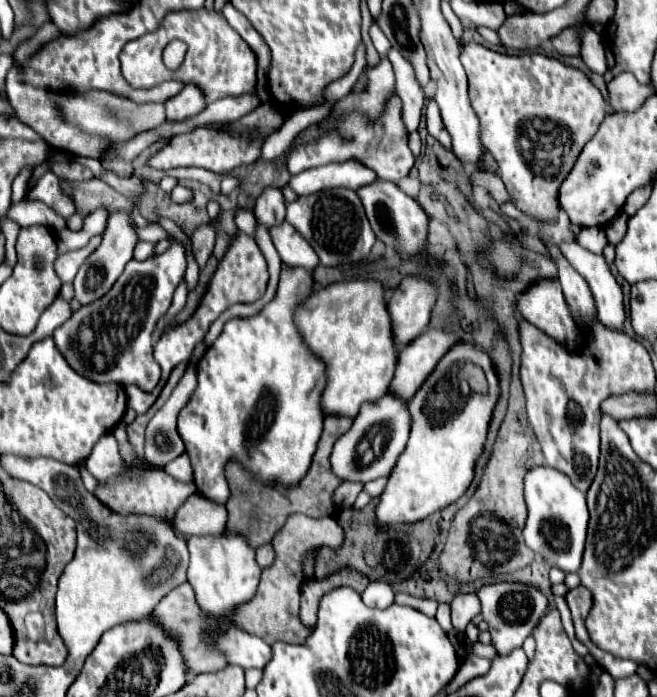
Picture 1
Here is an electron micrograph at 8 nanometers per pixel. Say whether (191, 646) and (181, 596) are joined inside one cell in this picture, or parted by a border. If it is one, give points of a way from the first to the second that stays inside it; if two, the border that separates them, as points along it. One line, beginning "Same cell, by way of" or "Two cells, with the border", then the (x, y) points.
Same cell, by way of (177, 621)

